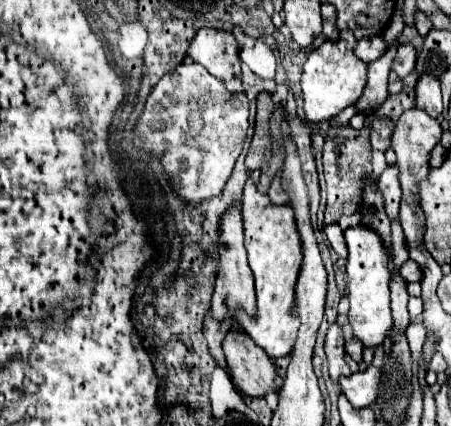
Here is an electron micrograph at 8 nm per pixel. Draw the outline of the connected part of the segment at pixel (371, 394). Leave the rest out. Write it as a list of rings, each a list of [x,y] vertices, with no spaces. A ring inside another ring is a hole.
[[[371,365],[367,367],[367,371],[359,371],[359,373],[353,373],[351,377],[339,379],[339,387],[341,387],[341,393],[355,409],[363,409],[375,401],[379,377],[381,377],[381,371]]]

